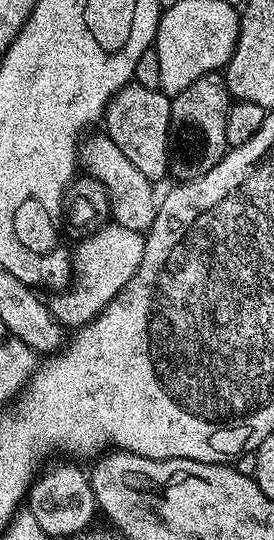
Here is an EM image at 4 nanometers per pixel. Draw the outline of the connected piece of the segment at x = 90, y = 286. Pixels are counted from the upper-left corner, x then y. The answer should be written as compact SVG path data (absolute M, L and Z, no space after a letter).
M115 223L103 225L102 228L83 238L80 245L71 254L73 278L70 287L57 292L50 308L56 320L65 327L89 325L101 311L109 305L126 283L134 279L134 271L142 267L144 254L144 233L130 231L130 227L122 227Z

